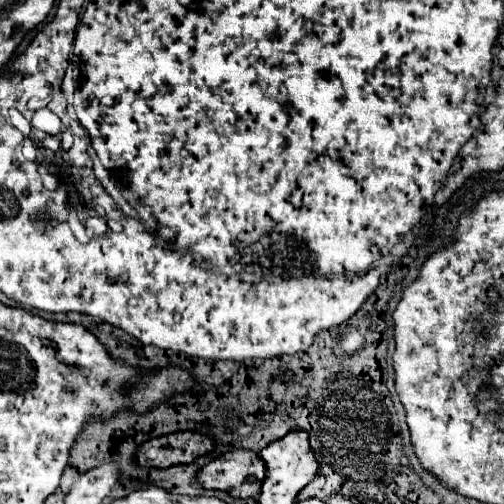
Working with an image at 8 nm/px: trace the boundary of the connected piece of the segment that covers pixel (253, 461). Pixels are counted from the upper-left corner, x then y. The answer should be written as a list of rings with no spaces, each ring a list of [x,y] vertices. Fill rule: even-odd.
[[[230,450],[204,464],[198,472],[198,482],[204,488],[224,490],[234,498],[254,498],[262,490],[264,476],[266,464],[256,452]],[[248,476],[254,476],[256,482],[248,482]]]

